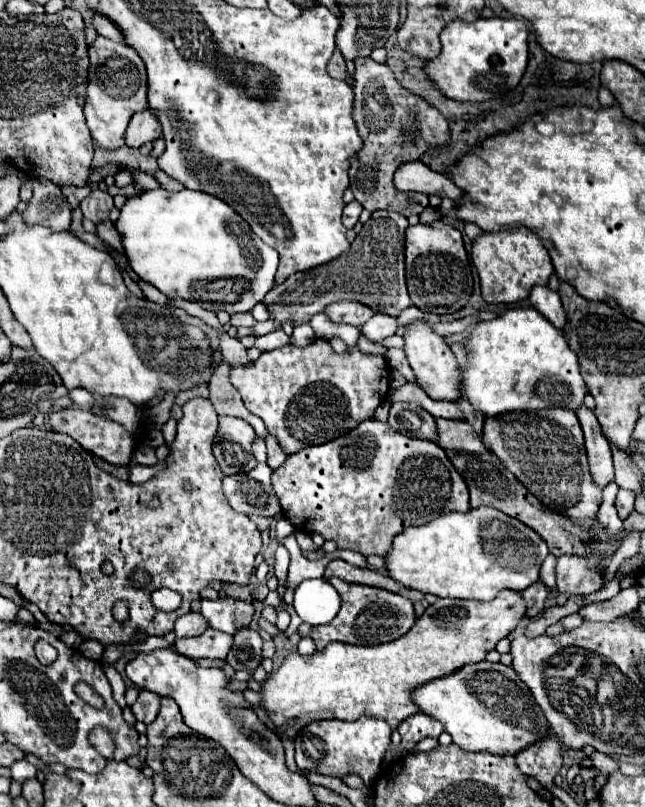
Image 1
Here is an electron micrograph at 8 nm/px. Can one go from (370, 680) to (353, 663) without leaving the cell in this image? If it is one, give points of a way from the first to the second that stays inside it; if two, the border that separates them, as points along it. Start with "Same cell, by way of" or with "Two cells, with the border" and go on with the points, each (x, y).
Same cell, by way of (368, 664)

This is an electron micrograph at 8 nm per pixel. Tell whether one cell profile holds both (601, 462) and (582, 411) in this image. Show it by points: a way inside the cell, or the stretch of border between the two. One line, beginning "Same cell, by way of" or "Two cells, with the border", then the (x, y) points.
Same cell, by way of (596, 428)

